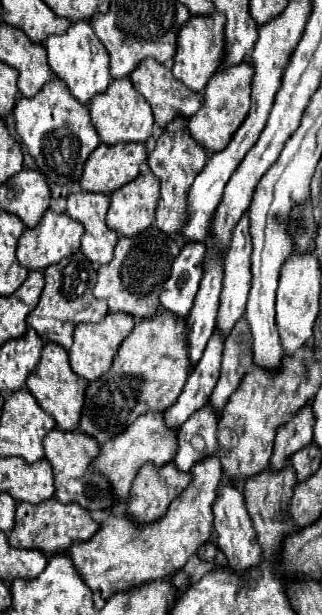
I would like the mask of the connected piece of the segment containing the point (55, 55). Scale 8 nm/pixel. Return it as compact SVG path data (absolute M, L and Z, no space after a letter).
M87 21L71 23L65 33L51 35L51 39L45 41L45 51L47 51L51 71L59 79L65 81L71 95L79 103L87 105L95 95L99 95L107 89L107 85L111 81L109 63L107 63L107 49L103 45L99 45L99 41L95 39L95 33L91 31L91 25Z

